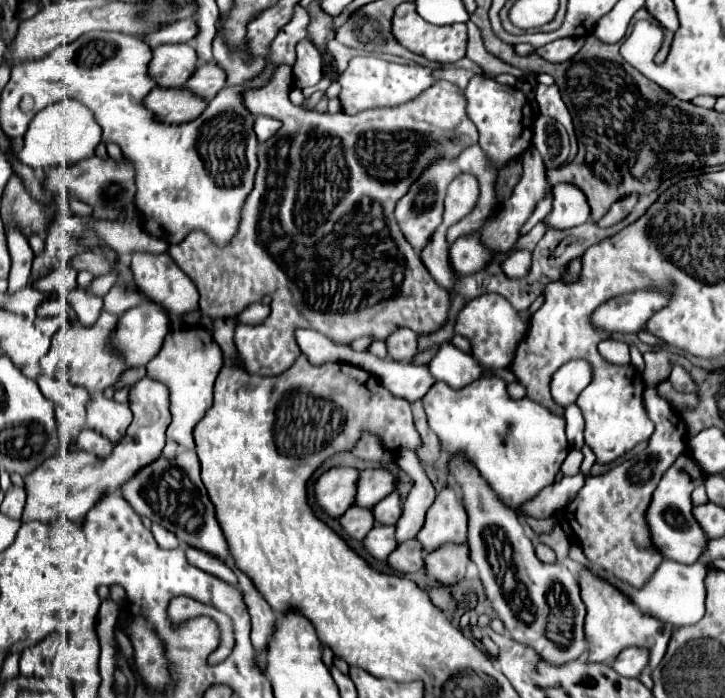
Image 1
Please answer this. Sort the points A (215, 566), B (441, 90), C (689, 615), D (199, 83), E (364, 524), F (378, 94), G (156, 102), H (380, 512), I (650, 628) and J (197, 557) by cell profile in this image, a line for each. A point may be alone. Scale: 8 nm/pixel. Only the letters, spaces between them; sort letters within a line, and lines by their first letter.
A J
B
C
D
E
F
G
H
I

